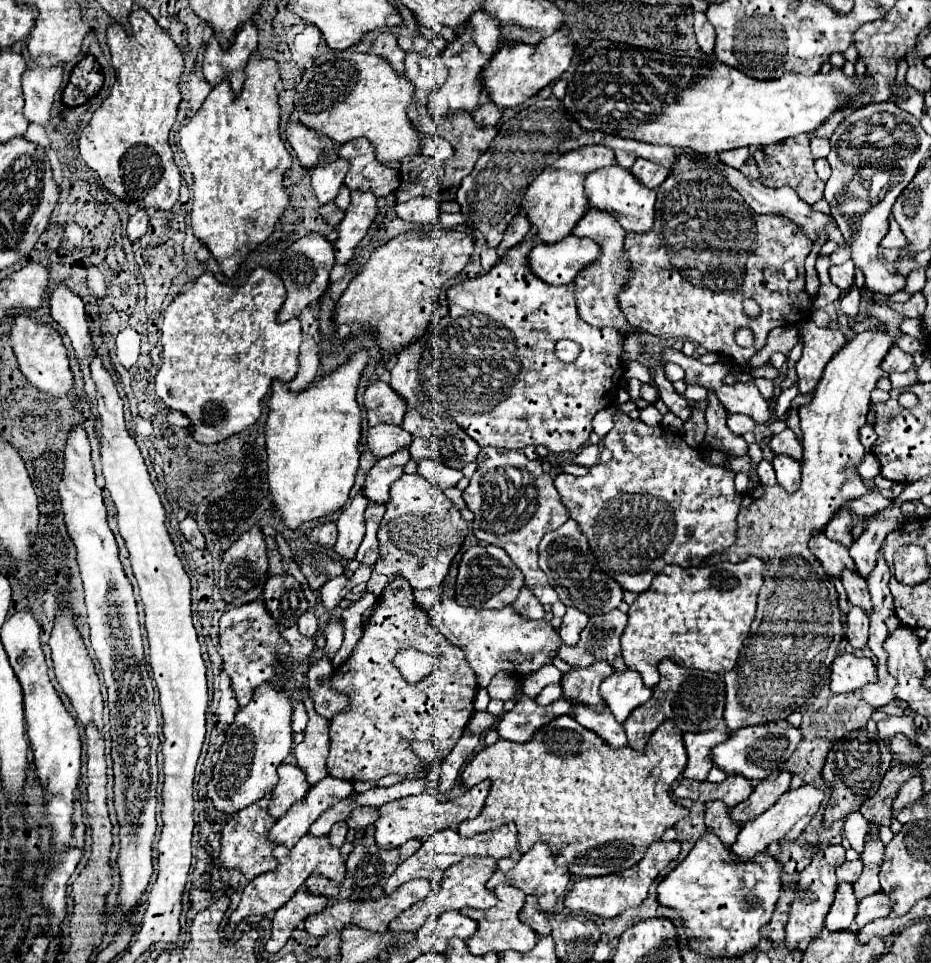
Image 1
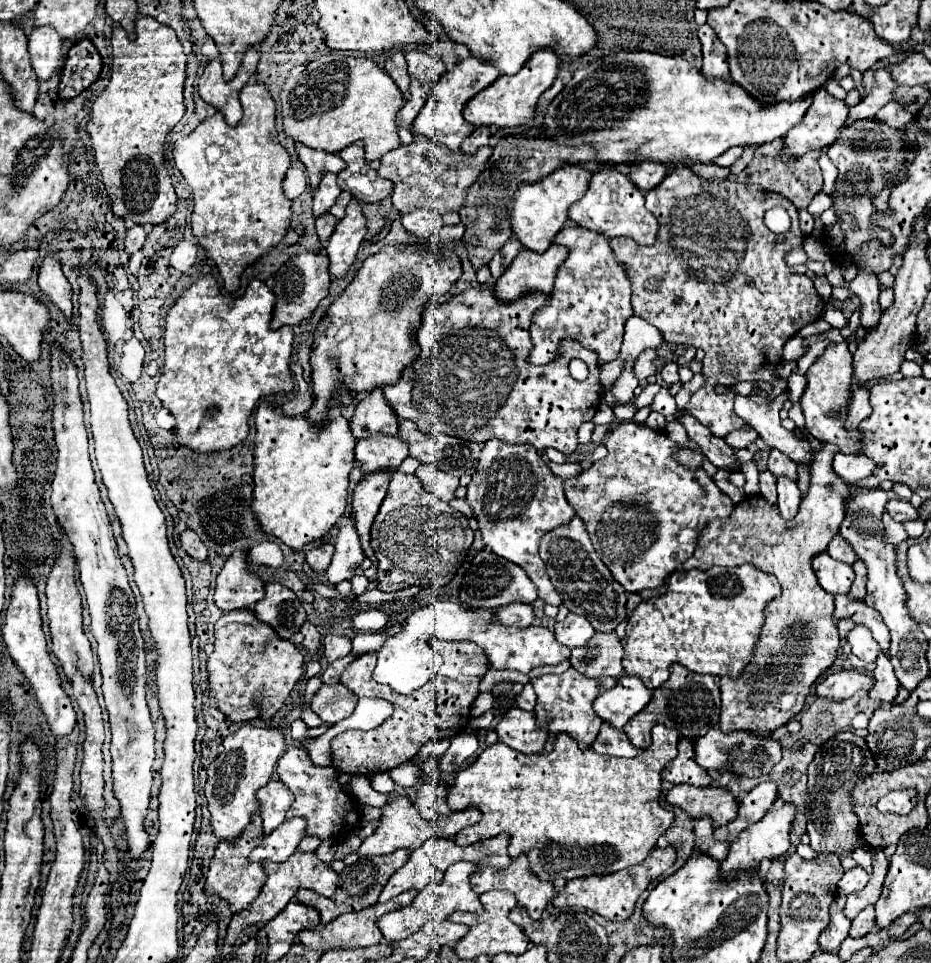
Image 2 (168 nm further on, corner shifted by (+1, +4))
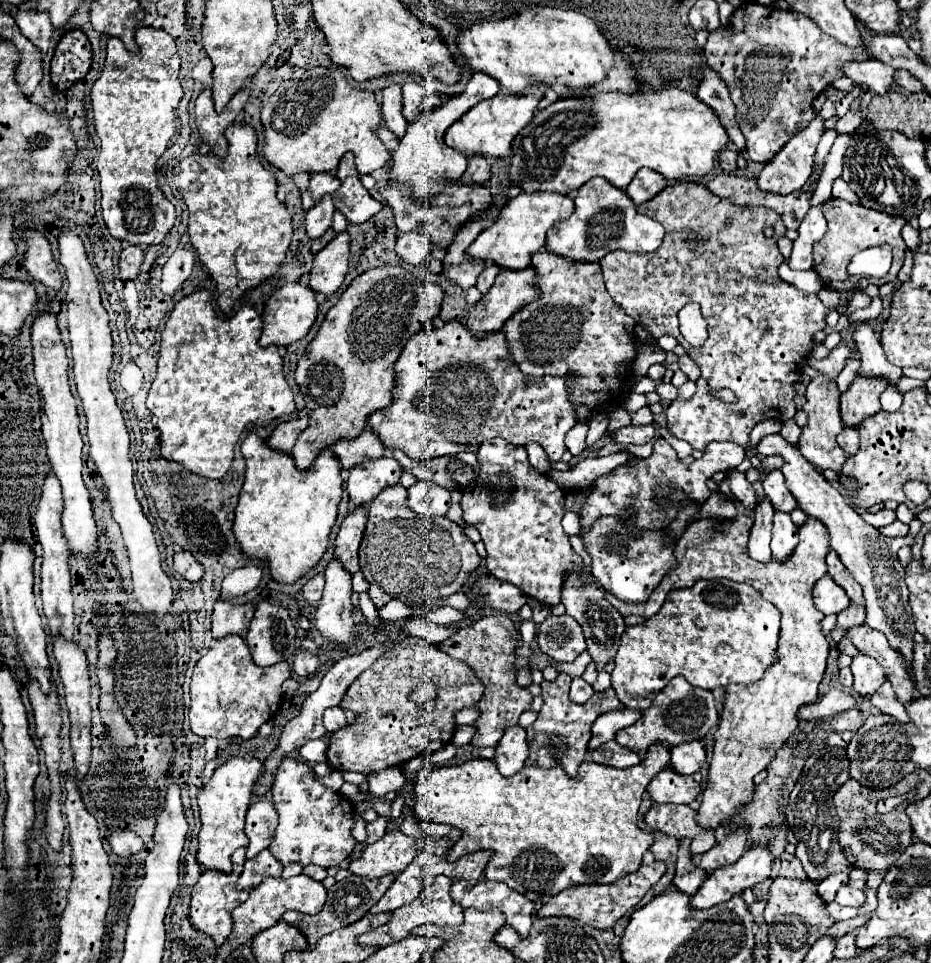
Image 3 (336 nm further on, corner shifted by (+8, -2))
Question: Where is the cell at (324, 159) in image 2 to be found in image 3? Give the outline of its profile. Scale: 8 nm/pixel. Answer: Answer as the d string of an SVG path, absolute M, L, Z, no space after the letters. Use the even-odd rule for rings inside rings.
M332 172L310 174L310 186L306 192L302 192L304 210L312 208L324 194L332 194L336 188L340 188L340 180Z

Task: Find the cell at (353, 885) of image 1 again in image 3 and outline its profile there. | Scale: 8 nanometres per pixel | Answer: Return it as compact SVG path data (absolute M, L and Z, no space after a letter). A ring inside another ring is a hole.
M388 874L388 876L382 876L382 878L376 878L376 880L364 880L364 876L348 876L346 880L342 882L336 882L332 888L328 888L328 900L322 908L320 914L316 916L304 916L300 912L286 912L282 916L282 920L286 920L288 924L294 924L296 928L300 928L304 932L304 936L308 938L308 944L314 946L324 934L330 934L332 930L338 930L342 926L348 926L356 920L360 920L362 916L368 914L368 910L382 898L382 894L390 888L390 884L394 882L396 874Z

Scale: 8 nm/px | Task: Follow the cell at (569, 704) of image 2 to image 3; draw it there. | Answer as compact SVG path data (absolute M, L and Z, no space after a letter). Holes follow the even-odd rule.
M558 674L554 682L542 682L542 698L544 706L538 712L538 718L532 726L526 728L528 732L528 746L530 756L526 760L526 766L540 766L540 768L552 768L562 766L568 776L576 776L578 766L584 762L588 752L588 740L590 740L590 726L606 710L622 708L622 702L618 700L616 692L612 688L604 692L594 692L594 696L586 704L576 704L570 700L568 688L572 678L568 674Z

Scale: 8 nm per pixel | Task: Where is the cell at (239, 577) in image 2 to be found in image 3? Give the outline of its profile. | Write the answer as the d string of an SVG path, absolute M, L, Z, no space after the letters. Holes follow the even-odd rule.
M218 598L214 602L212 612L212 636L222 638L228 634L238 634L244 638L252 616L254 616L252 604L234 604L230 600Z

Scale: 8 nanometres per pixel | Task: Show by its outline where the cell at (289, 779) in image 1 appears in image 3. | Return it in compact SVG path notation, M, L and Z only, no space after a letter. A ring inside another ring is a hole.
M268 796L256 798L246 814L246 834L250 838L246 858L254 858L256 854L260 854L264 848L270 846L276 824L278 824L278 816L272 798Z

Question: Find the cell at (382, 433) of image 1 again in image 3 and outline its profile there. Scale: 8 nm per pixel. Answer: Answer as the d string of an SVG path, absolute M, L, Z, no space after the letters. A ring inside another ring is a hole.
M382 456L376 460L368 460L368 464L360 464L348 470L346 490L350 494L352 504L362 506L372 502L386 486L396 484L402 474L402 466L398 460L390 456Z

